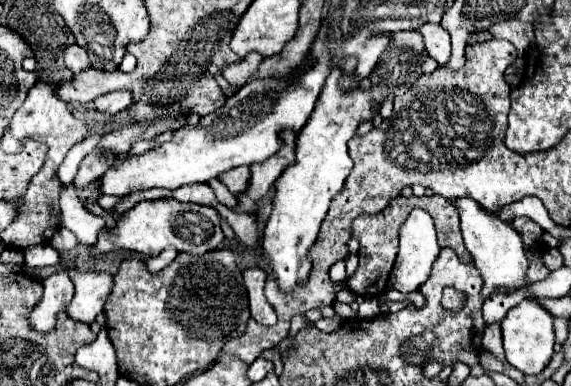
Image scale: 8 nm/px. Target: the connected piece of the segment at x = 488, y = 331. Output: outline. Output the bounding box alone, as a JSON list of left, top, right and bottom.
[482,323,506,362]

